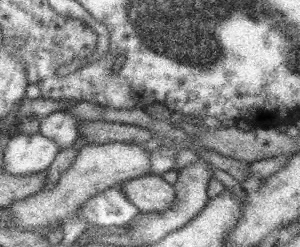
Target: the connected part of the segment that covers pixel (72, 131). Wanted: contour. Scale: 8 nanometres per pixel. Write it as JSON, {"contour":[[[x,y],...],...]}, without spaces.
{"contour":[[[55,111],[46,117],[42,117],[39,126],[39,133],[55,141],[57,150],[70,147],[79,136],[79,124],[84,124],[85,119],[77,119],[65,111]]]}

